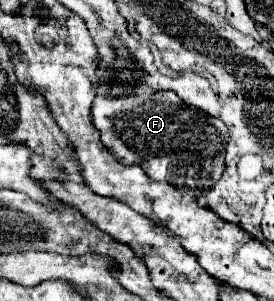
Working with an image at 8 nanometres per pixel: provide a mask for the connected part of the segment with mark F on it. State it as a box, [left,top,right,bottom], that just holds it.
[91,92,229,196]

